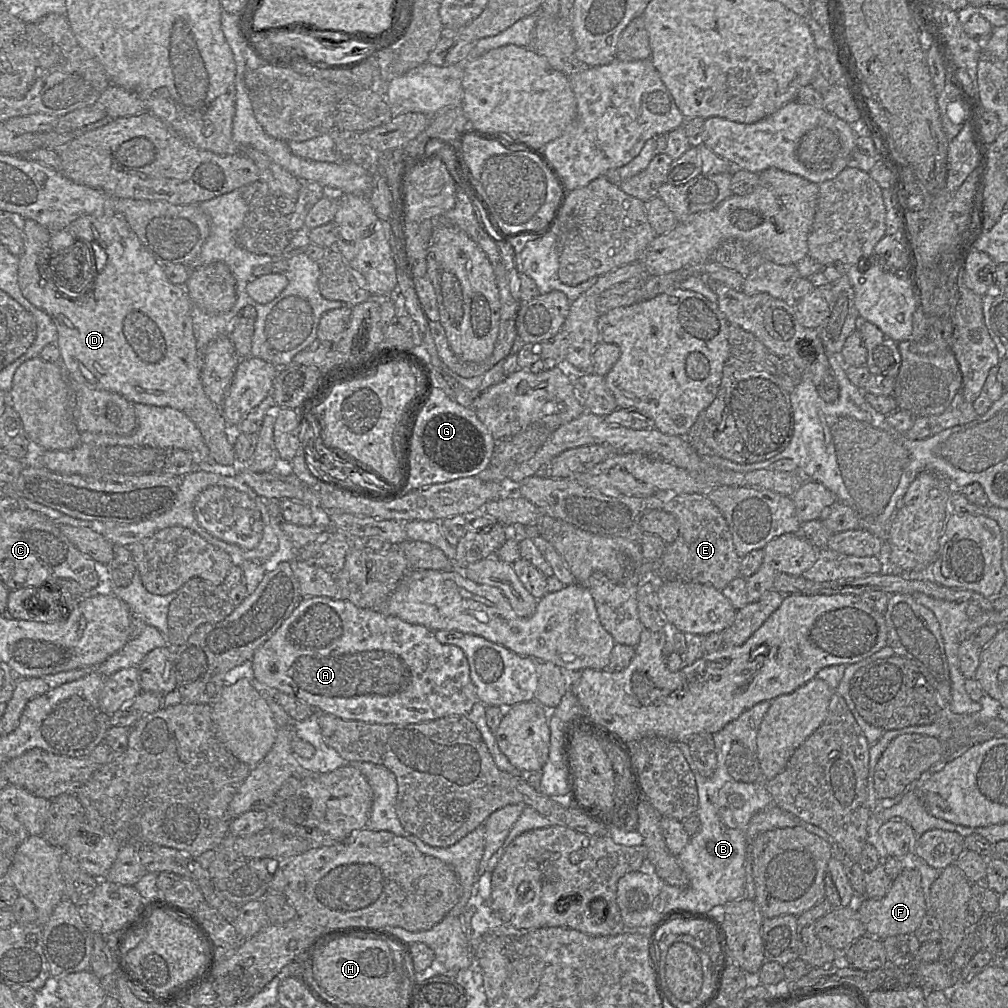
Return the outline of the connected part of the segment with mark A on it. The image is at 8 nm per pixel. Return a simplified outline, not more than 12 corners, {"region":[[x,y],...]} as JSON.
{"region":[[304,597],[252,678],[318,712],[407,725],[478,702],[434,632]]}

